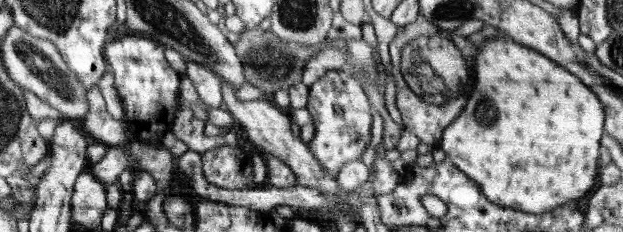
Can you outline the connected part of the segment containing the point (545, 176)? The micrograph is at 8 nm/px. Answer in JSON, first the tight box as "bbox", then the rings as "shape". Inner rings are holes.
{"bbox":[440,33,604,214],"shape":[[[497,33],[496,37],[487,39],[478,48],[474,56],[474,62],[470,71],[473,80],[469,92],[467,92],[466,103],[460,110],[459,116],[447,126],[442,134],[440,149],[445,152],[449,160],[472,181],[475,181],[481,192],[496,205],[514,208],[526,213],[541,214],[564,204],[576,204],[580,198],[587,196],[591,190],[599,185],[598,170],[599,151],[601,147],[601,136],[604,129],[604,108],[597,100],[594,92],[591,92],[583,82],[567,69],[559,66],[554,60],[547,58],[535,49],[515,42],[511,37]]]}

